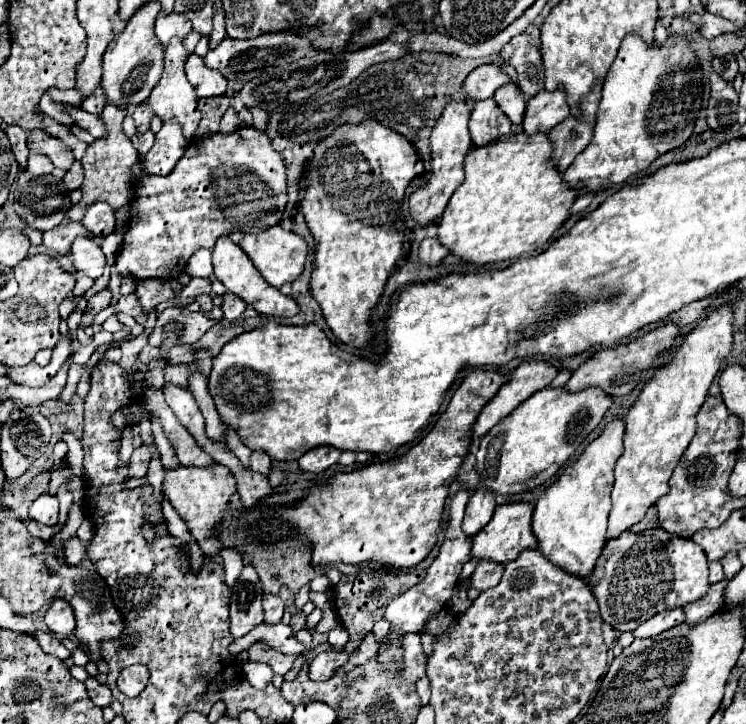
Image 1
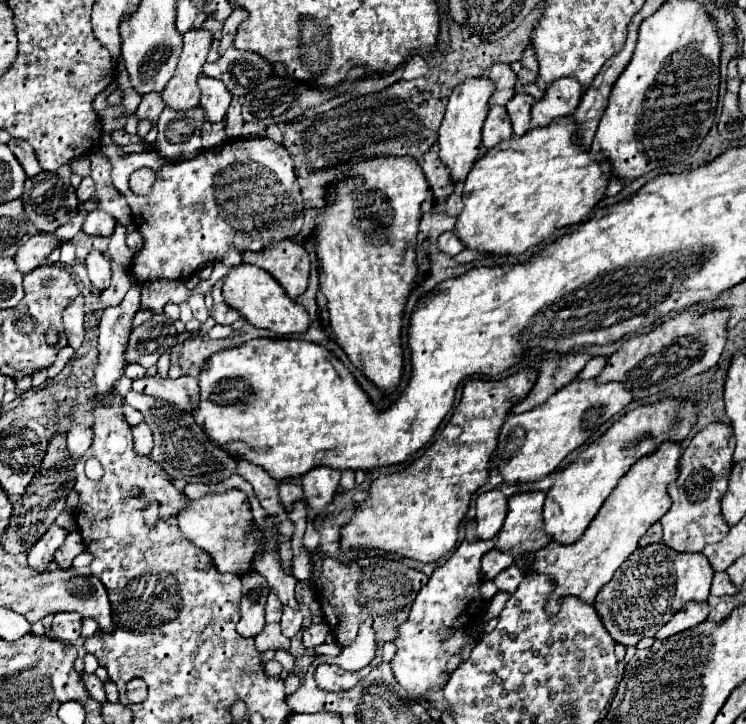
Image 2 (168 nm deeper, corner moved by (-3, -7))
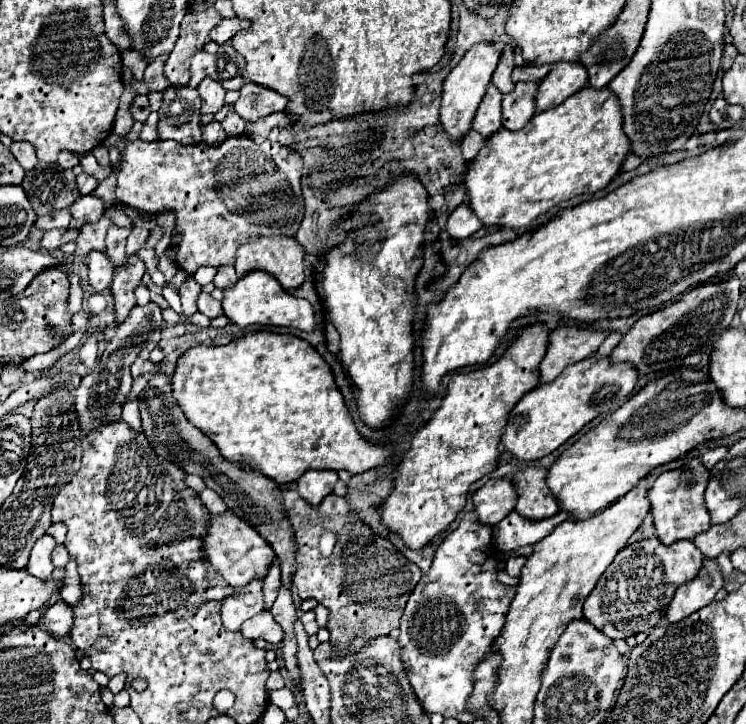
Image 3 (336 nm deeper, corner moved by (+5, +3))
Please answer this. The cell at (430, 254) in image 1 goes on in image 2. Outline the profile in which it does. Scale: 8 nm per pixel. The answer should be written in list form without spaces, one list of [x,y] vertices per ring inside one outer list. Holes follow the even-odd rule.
[[[442,233],[442,235],[438,237],[438,249],[440,249],[442,253],[454,257],[454,255],[458,255],[458,253],[464,249],[464,245],[460,243],[460,239],[458,239],[454,233]]]

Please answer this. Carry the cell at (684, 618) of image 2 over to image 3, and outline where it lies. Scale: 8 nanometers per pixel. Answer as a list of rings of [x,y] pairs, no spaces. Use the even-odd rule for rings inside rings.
[[[704,559],[702,569],[698,571],[698,575],[680,585],[668,605],[666,617],[670,619],[670,623],[682,621],[684,617],[692,615],[694,611],[710,605],[714,601],[714,595],[724,587],[722,581],[722,571],[716,563],[716,559]]]

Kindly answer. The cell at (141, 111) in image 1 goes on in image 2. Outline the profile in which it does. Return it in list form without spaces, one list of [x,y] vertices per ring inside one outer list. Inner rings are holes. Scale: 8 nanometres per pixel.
[[[144,95],[142,97],[142,103],[138,105],[138,119],[144,121],[144,119],[150,119],[156,123],[158,115],[164,111],[164,103],[162,103],[162,97],[160,95]]]

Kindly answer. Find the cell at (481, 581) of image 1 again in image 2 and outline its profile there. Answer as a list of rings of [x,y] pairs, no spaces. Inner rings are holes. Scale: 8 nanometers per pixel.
[[[510,565],[508,569],[500,571],[496,577],[494,577],[494,585],[498,587],[498,591],[506,591],[506,593],[514,593],[518,583],[522,579],[522,569],[518,565]]]

